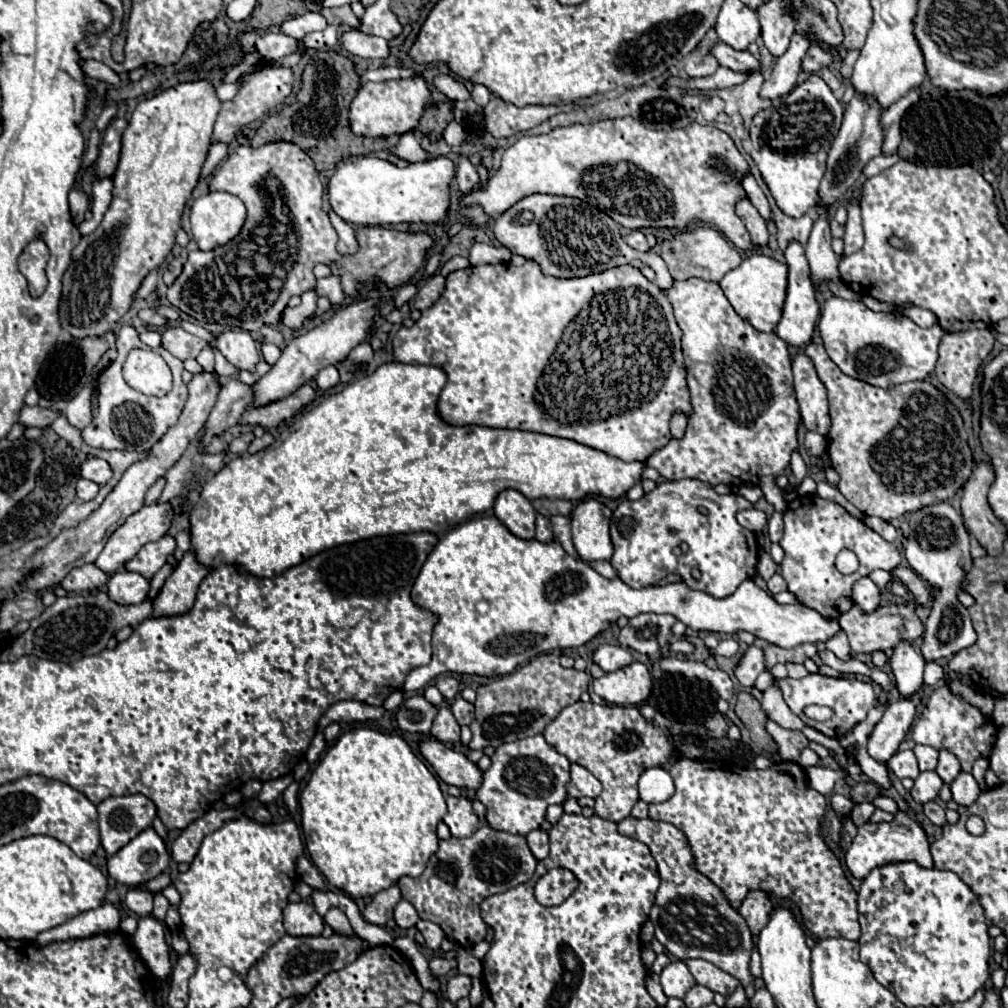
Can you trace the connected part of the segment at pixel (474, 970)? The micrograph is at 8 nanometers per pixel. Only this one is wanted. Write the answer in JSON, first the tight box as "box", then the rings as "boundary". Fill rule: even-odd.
{"box":[456,948,482,976],"boundary":[[[456,948],[456,958],[458,958],[458,972],[460,974],[466,974],[466,976],[482,976],[482,964],[480,964],[480,960],[478,958],[474,958],[474,956],[470,956],[464,948]]]}

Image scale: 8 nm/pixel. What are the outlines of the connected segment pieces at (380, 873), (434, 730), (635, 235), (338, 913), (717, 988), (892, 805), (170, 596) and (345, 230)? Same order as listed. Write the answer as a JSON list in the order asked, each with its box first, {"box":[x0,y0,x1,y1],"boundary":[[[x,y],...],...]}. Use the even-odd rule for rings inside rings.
[{"box":[300,728,446,898],"boundary":[[[356,728],[326,750],[300,794],[302,832],[312,862],[326,880],[350,898],[374,896],[390,888],[402,876],[420,876],[436,852],[436,824],[442,820],[446,800],[438,780],[400,736],[380,734],[370,728]]]},{"box":[430,708,460,742],"boundary":[[[440,708],[434,724],[432,724],[430,734],[440,740],[440,742],[460,742],[460,724],[456,722],[454,714],[450,712],[450,708]]]},{"box":[624,230,649,252],"boundary":[[[632,230],[624,240],[626,240],[626,244],[632,246],[634,250],[640,250],[640,252],[642,252],[642,249],[649,249],[649,246],[646,244],[646,236],[644,236],[640,230]]]},{"box":[324,906,354,936],"boundary":[[[332,906],[332,908],[324,914],[324,920],[326,920],[326,922],[332,926],[332,930],[336,930],[336,932],[342,932],[342,934],[346,934],[346,936],[352,936],[352,934],[354,934],[354,930],[352,930],[346,914],[344,914],[340,908],[336,908],[336,906]]]},{"box":[686,960,740,996],"boundary":[[[686,960],[686,966],[690,968],[690,972],[698,984],[702,984],[702,986],[706,986],[712,992],[718,992],[722,996],[732,994],[740,984],[734,976],[726,974],[724,970],[716,968],[714,964],[710,964],[706,960]]]},{"box":[872,796,898,814],"boundary":[[[878,796],[873,800],[872,803],[876,808],[892,814],[898,810],[897,803],[893,799],[886,796]]]},{"box":[152,552,210,616],"boundary":[[[186,552],[172,574],[166,578],[162,590],[152,600],[152,616],[186,614],[196,600],[196,590],[210,570],[200,566],[192,552]]]},{"box":[328,210,358,254],"boundary":[[[330,210],[328,216],[330,216],[330,222],[338,234],[338,252],[340,254],[354,254],[358,250],[354,228],[348,222],[344,222],[334,210]]]}]

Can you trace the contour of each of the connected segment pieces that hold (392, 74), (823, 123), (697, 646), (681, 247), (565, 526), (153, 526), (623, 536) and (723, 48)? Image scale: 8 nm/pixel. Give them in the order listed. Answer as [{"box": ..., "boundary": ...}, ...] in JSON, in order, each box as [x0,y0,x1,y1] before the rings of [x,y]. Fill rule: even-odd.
[{"box":[360,66,422,82],"boundary":[[[382,66],[376,70],[366,70],[360,76],[362,76],[362,82],[384,82],[384,80],[396,80],[396,78],[414,78],[414,76],[422,76],[422,74],[416,74],[412,68]]]},{"box":[750,76,844,218],"boundary":[[[810,76],[790,94],[780,98],[778,110],[768,108],[754,116],[750,128],[750,156],[760,168],[764,182],[768,184],[778,208],[784,214],[800,218],[816,206],[818,186],[826,172],[826,154],[834,142],[834,130],[838,130],[836,126],[842,122],[842,112],[844,108],[828,84],[818,76]],[[832,112],[836,112],[836,120]]]},{"box":[684,636,710,660],"boundary":[[[684,636],[684,638],[694,644],[694,652],[692,654],[686,654],[686,658],[690,658],[690,660],[706,660],[710,656],[708,654],[708,648],[704,646],[704,642],[700,638],[696,638],[696,636]]]},{"box":[660,226,742,282],"boundary":[[[700,226],[694,230],[680,230],[674,238],[670,238],[662,244],[660,256],[664,258],[674,280],[688,280],[688,278],[696,276],[702,280],[720,282],[720,278],[728,270],[734,270],[742,262],[738,250],[730,242],[726,242],[726,238],[718,230],[714,230],[710,226]]]},{"box":[550,516,576,556],"boundary":[[[552,516],[550,522],[552,522],[552,528],[554,528],[556,540],[562,544],[562,548],[564,548],[570,556],[574,556],[576,550],[574,550],[574,546],[572,546],[572,536],[570,536],[570,518],[568,518],[568,516]]]},{"box":[94,504,174,574],"boundary":[[[150,504],[150,506],[144,506],[144,508],[138,510],[136,514],[128,516],[126,522],[124,522],[120,528],[116,528],[116,532],[108,538],[104,550],[100,552],[100,556],[96,558],[94,564],[96,564],[100,570],[104,570],[106,574],[116,572],[116,570],[118,570],[120,566],[124,566],[130,558],[134,558],[136,552],[138,552],[144,544],[154,542],[154,540],[160,540],[160,538],[168,532],[168,528],[170,528],[170,524],[172,524],[172,516],[174,516],[174,510],[172,510],[170,504]]]},{"box":[610,478,758,598],"boundary":[[[694,478],[662,482],[650,494],[636,502],[622,500],[610,520],[610,538],[614,544],[612,566],[624,584],[632,588],[644,588],[656,584],[666,574],[678,574],[692,590],[702,590],[714,598],[730,596],[740,582],[756,576],[758,544],[748,542],[748,530],[736,522],[736,512],[752,508],[752,504],[740,494],[718,494],[712,484]]]},{"box":[710,42,760,72],"boundary":[[[718,42],[710,52],[718,60],[720,66],[726,66],[730,70],[736,70],[736,72],[756,72],[756,70],[760,70],[760,60],[756,56],[752,56],[748,50],[738,52],[738,50],[730,48],[728,44]]]}]

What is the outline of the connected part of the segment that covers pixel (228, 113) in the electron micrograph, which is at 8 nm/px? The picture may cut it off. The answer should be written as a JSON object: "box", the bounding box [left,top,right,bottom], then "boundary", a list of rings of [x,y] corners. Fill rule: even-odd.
{"box":[212,64,294,144],"boundary":[[[262,64],[260,70],[254,72],[246,72],[238,78],[242,82],[242,86],[238,88],[236,96],[230,102],[224,102],[220,108],[220,114],[214,122],[214,134],[212,134],[212,144],[222,142],[222,144],[230,144],[234,140],[234,136],[240,132],[240,128],[260,120],[266,112],[270,112],[272,108],[280,106],[292,92],[294,86],[294,72],[290,68],[282,68],[282,66],[272,66],[272,64]]]}

